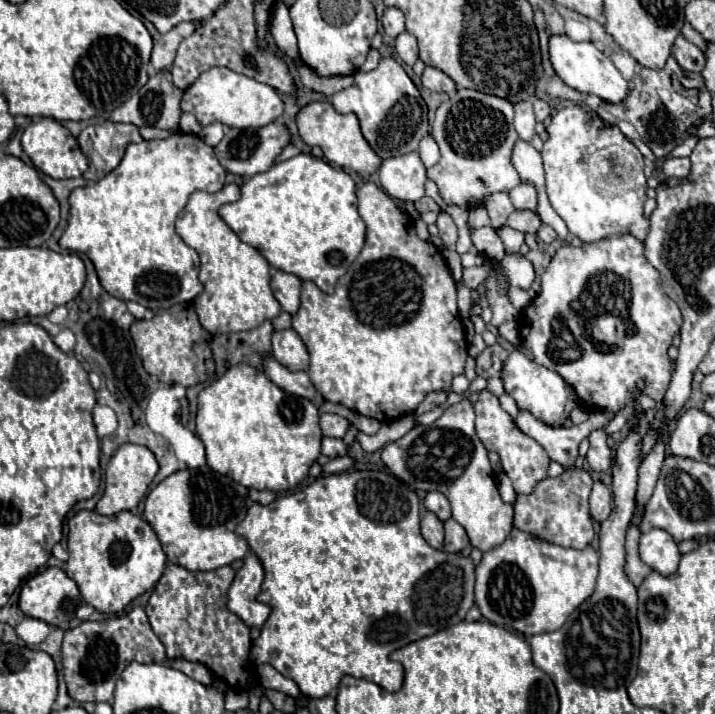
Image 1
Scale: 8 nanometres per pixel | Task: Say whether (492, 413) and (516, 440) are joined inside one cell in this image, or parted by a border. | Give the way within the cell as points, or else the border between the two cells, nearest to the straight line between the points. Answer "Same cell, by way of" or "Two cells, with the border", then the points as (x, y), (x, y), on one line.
Same cell, by way of (501, 428)

